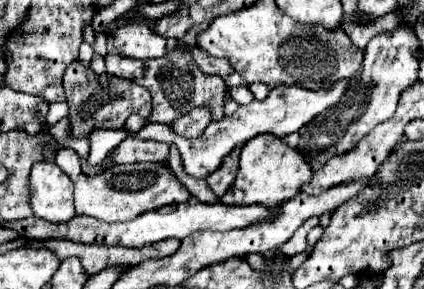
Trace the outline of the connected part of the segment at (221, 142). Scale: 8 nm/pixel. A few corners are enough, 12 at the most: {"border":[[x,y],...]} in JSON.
{"border":[[349,80],[277,86],[261,102],[177,136],[183,170],[207,178],[257,134],[279,138],[335,106]]}

